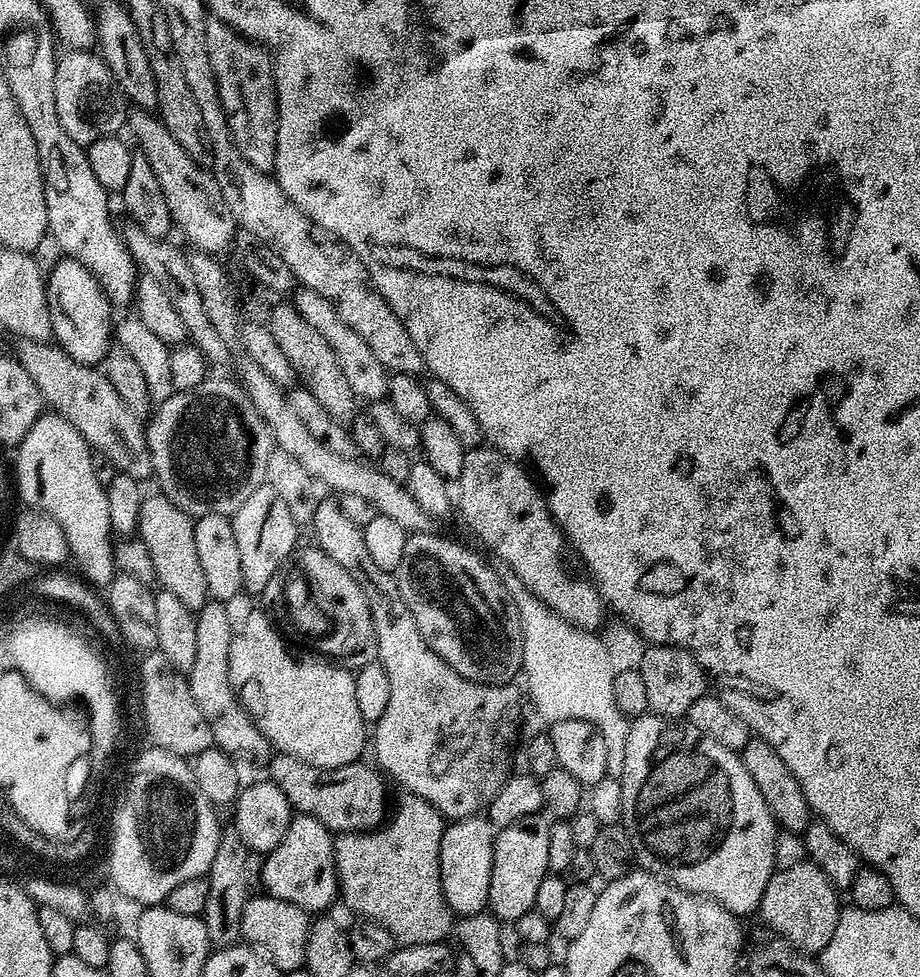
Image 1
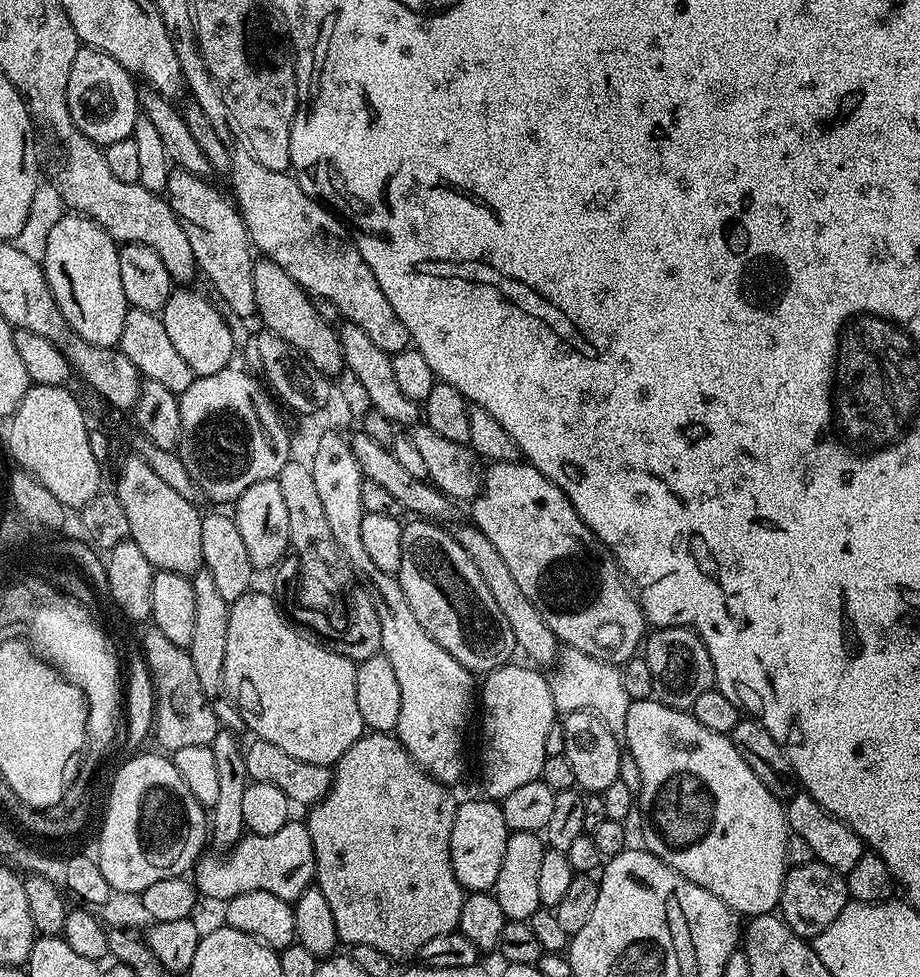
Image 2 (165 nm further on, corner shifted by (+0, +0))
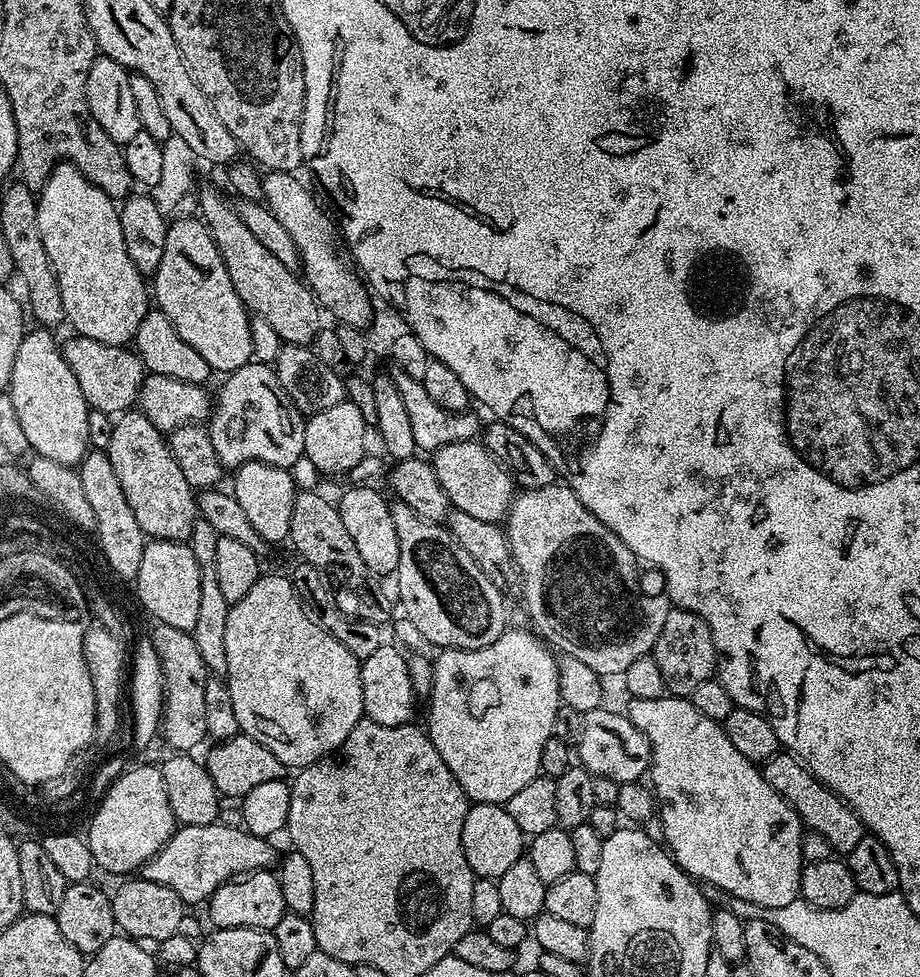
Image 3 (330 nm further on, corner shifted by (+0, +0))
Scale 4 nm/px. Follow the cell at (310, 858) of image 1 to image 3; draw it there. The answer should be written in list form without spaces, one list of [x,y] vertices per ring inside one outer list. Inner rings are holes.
[[[223,822],[206,826],[180,826],[162,846],[162,850],[158,850],[154,858],[147,860],[142,869],[142,876],[150,882],[158,882],[158,886],[170,886],[170,890],[174,890],[174,894],[178,894],[178,898],[182,898],[185,905],[203,905],[208,897],[214,894],[214,890],[218,890],[218,886],[227,884],[229,880],[243,877],[249,872],[263,872],[271,869],[278,860],[276,848],[272,843],[271,839],[245,832],[240,826],[231,828]]]

